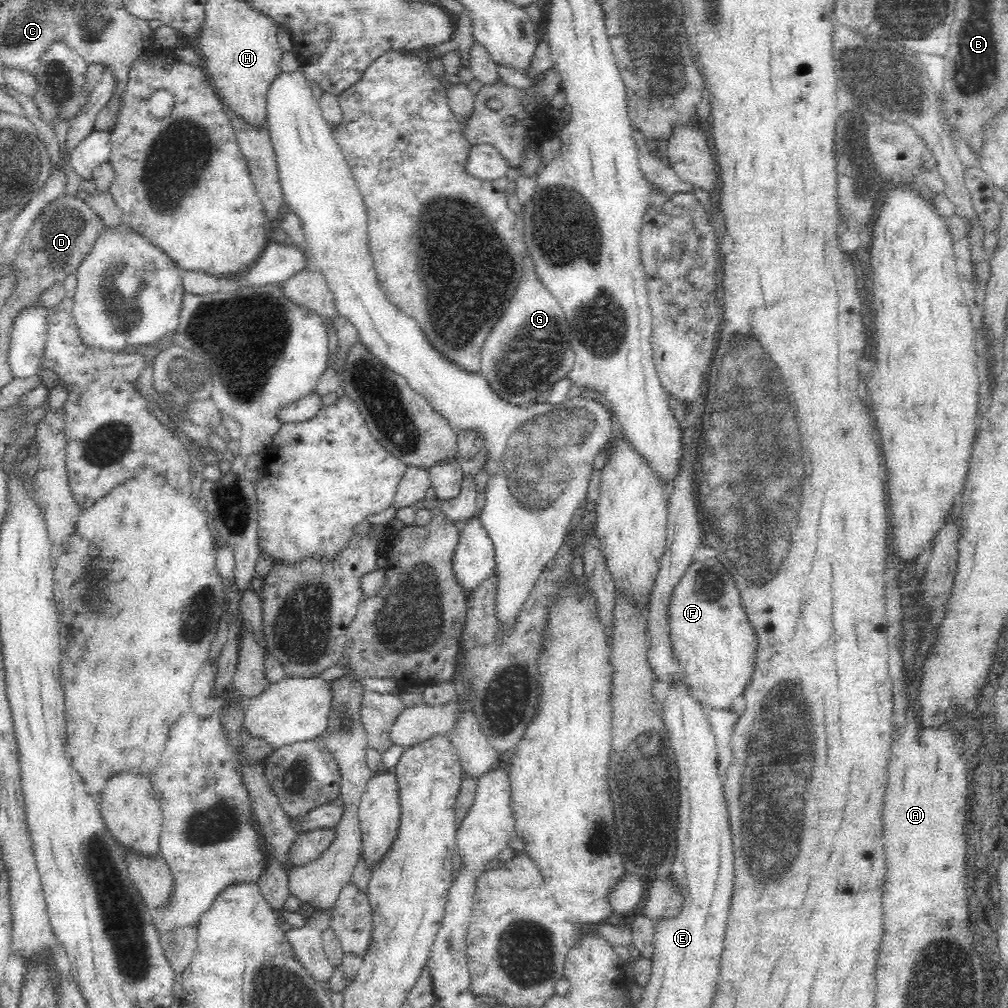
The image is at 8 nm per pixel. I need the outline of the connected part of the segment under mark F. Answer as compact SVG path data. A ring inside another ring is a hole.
M716 556L711 558L696 557L686 569L679 585L674 589L669 615L672 647L676 653L676 659L684 669L685 682L707 710L731 709L733 700L743 694L744 689L752 680L760 646L758 635L756 635L744 610L735 580Z

